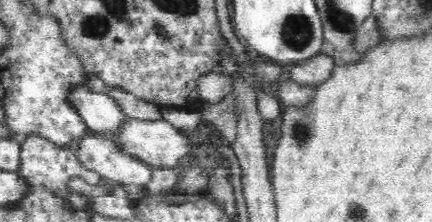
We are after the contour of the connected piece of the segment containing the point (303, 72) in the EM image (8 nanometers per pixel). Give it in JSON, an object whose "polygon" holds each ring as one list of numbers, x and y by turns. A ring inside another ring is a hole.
{"polygon":[[320,53,295,64,290,70,290,79,300,85,318,86,332,74,335,66,333,57]]}

